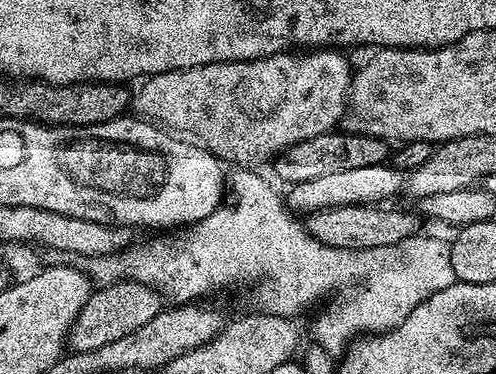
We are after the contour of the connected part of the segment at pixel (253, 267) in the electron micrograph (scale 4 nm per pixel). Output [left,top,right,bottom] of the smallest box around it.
[85,165,457,357]

